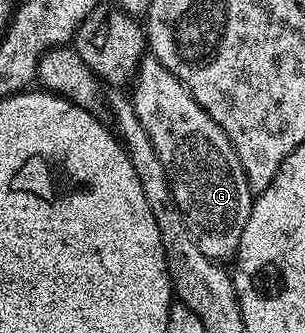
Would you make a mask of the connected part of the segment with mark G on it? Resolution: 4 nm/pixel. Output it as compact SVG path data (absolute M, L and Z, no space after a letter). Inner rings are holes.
M143 59L132 81L133 88L134 109L144 130L148 130L148 138L152 138L152 146L156 146L160 166L164 166L164 174L168 174L172 198L196 246L204 250L209 260L233 261L238 254L240 234L248 222L252 193L248 186L248 178L244 174L244 166L240 166L240 158L232 142L224 134L224 130L220 130L218 123L198 105L196 98L192 98L184 82L180 82L180 78L176 78L176 74L172 74L172 70L165 68L158 60Z

